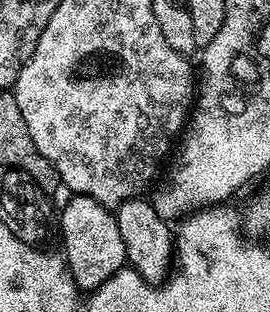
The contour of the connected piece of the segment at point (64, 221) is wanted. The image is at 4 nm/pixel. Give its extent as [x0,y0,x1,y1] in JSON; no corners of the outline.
[59,195,127,292]

